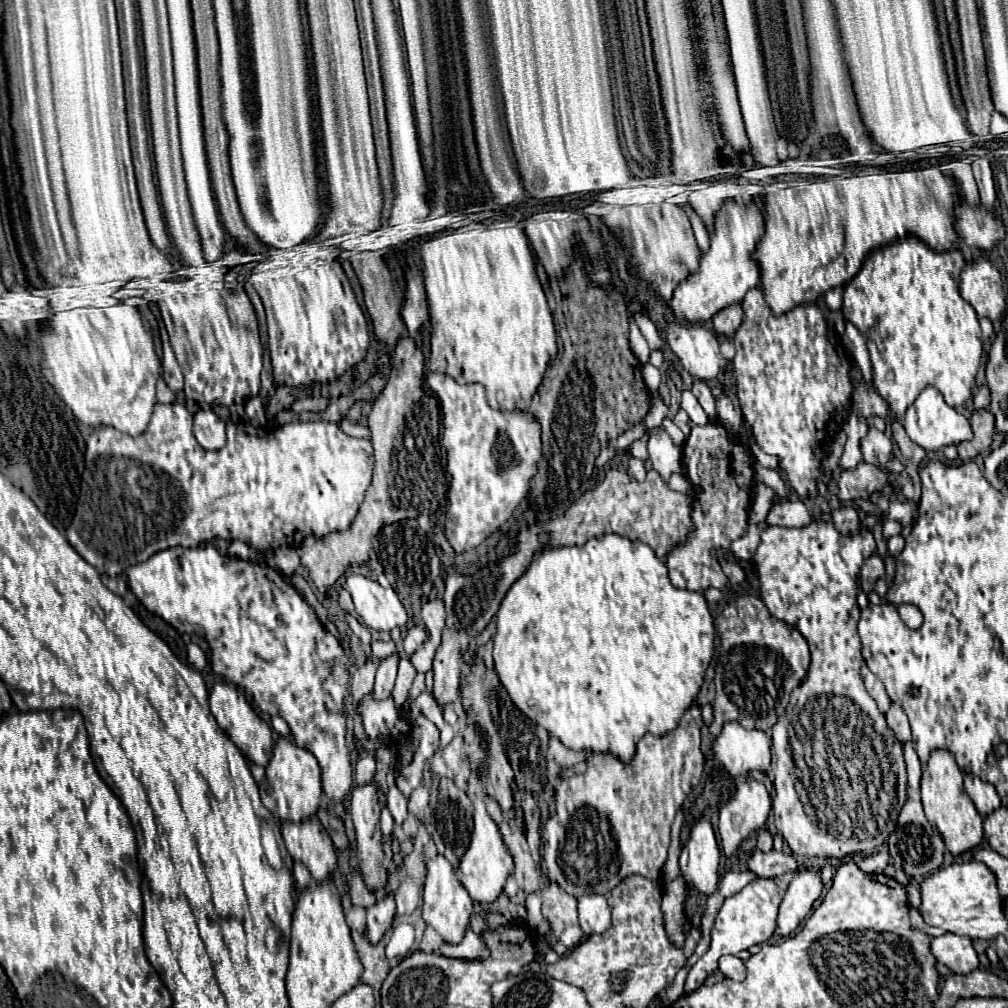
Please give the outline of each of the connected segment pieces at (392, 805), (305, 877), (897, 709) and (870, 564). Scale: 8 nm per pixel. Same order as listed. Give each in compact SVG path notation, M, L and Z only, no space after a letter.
M391 788L387 792L387 808L391 810L397 826L401 826L407 820L407 796L403 796L399 790Z
M293 862L291 866L291 874L293 874L293 880L297 884L297 888L305 888L311 884L311 876L309 876L309 870L305 870L305 866L301 862Z
M891 704L891 708L887 710L885 716L887 716L887 724L895 732L897 740L909 742L911 740L911 728L909 728L909 720L907 720L903 708L899 704Z
M873 554L871 558L867 558L861 566L861 572L859 572L859 586L863 592L871 592L873 590L873 584L879 576L885 574L885 564L883 564L883 558Z

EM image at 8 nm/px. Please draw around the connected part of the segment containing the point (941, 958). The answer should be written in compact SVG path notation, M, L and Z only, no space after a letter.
M943 934L931 942L931 952L937 962L945 964L955 974L969 974L969 970L979 966L977 952L973 950L971 940L965 936Z

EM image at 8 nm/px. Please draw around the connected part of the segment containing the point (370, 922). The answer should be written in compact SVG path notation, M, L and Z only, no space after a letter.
M393 896L379 900L373 908L367 910L367 932L365 932L365 936L371 944L377 944L383 938L383 934L389 930L391 922L393 922L393 916L395 916Z

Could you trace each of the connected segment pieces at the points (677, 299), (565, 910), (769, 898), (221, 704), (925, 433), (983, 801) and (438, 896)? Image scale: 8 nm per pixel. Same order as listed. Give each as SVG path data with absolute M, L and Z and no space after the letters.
M753 198L749 204L737 204L727 200L715 214L715 236L711 238L711 248L701 256L697 274L691 274L675 290L671 298L671 310L685 320L709 320L721 308L739 304L747 290L759 286L761 270L753 260L753 252L765 232L765 204L761 198Z
M549 884L545 890L541 890L541 902L543 916L549 920L555 936L567 948L575 948L585 936L577 920L577 900L571 894L567 894L561 886Z
M755 878L753 882L749 882L741 892L737 892L735 896L727 898L715 918L715 924L711 928L711 944L709 950L691 966L689 974L687 974L687 982L685 982L685 992L691 994L693 990L697 990L705 978L717 970L717 960L725 954L739 954L743 950L749 950L755 944L763 944L769 942L775 934L777 928L777 910L779 904L783 900L783 890L775 884L775 880L769 878Z
M217 682L213 688L211 688L211 694L209 694L209 706L211 706L211 712L217 720L217 724L221 726L221 730L235 742L235 746L245 754L249 756L251 762L255 764L261 764L261 766L267 766L269 762L269 754L271 754L271 748L273 748L273 730L271 726L257 716L257 712L251 708L251 704L247 702L245 698L245 692L241 688L237 688L235 684L229 684L229 682Z
M931 386L925 388L919 394L919 398L909 406L909 410L907 410L905 418L903 418L903 426L905 426L907 434L909 434L909 438L917 446L925 448L927 452L933 452L937 448L945 448L945 446L951 446L951 444L957 446L957 444L973 438L969 420L963 414L959 414L955 408L947 406L945 400L943 400L943 396L939 394L939 390L935 390Z
M973 774L965 776L965 790L967 790L969 798L973 800L977 812L981 816L989 816L989 814L993 814L1001 806L1001 800L997 796L995 786L983 782L981 778L977 778Z
M443 856L431 858L429 874L427 874L425 890L423 890L423 920L425 920L425 924L433 926L445 942L459 944L463 940L465 932L471 928L471 924L469 924L471 912L473 912L473 900L469 898L467 890L457 882L457 878L453 874L453 866Z

